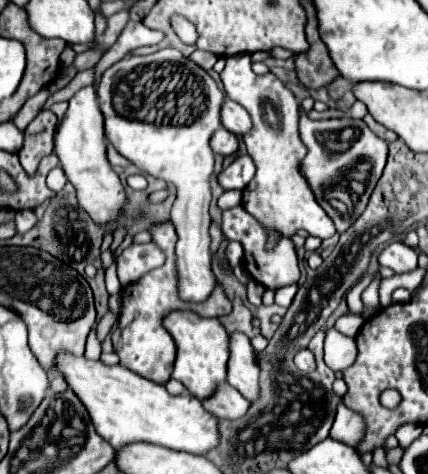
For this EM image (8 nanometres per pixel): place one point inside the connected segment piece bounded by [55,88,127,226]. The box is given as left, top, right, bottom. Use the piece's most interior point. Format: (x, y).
(80, 143)

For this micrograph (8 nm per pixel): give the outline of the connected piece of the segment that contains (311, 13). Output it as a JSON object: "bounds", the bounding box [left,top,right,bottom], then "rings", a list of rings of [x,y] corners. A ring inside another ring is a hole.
{"bounds":[295,8,339,88],"rings":[[[307,8],[307,26],[305,26],[309,48],[307,52],[295,54],[295,72],[303,86],[307,88],[325,88],[329,86],[337,76],[339,70],[335,68],[333,60],[329,58],[327,46],[321,42],[317,32],[317,16],[315,8]]]}

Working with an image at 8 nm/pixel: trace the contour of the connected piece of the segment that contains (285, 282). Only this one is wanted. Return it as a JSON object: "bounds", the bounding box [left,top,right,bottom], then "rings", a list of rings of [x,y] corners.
{"bounds":[221,206,301,290],"rings":[[[235,206],[235,208],[229,208],[223,212],[223,222],[221,222],[221,228],[223,228],[223,234],[227,240],[239,240],[243,244],[243,250],[245,250],[245,258],[243,258],[243,266],[245,266],[245,272],[259,284],[263,284],[265,288],[271,288],[271,290],[279,290],[283,286],[289,286],[289,284],[297,284],[301,272],[299,272],[299,260],[297,260],[297,252],[295,252],[295,244],[293,240],[289,238],[283,238],[279,240],[277,248],[267,252],[265,250],[265,240],[267,240],[267,234],[263,232],[263,228],[259,228],[259,224],[255,224],[255,220],[251,220],[251,216],[247,216],[247,212],[243,212],[243,208]]]}

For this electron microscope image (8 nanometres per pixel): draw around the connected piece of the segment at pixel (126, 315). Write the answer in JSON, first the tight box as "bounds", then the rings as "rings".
{"bounds":[113,222,233,384],"rings":[[[171,222],[159,224],[151,228],[153,232],[153,242],[165,252],[165,264],[161,268],[149,270],[145,276],[139,278],[139,282],[129,284],[127,288],[121,290],[121,316],[117,320],[117,328],[113,332],[113,348],[119,356],[119,364],[151,382],[165,384],[171,378],[173,370],[173,360],[175,360],[175,344],[169,338],[169,332],[165,332],[161,318],[169,310],[193,310],[199,316],[209,316],[209,318],[219,318],[225,316],[233,310],[231,300],[225,296],[223,288],[216,282],[213,294],[205,302],[183,302],[179,298],[179,280],[177,280],[177,264],[175,264],[175,242],[177,234]]]}

